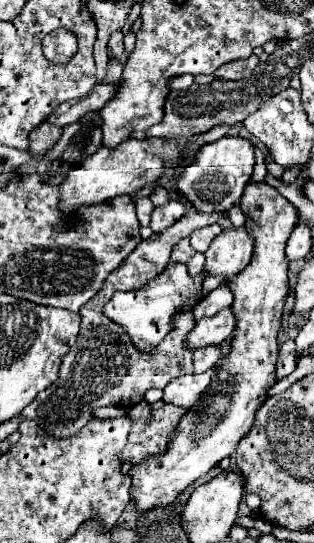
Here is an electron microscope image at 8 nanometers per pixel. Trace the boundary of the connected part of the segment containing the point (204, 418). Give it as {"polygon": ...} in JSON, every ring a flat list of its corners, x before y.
{"polygon":[[250,182,240,198,240,210,246,216,248,234,254,238,254,254,248,268,230,282,234,294,232,310,238,320,232,350,228,358,220,360,220,372,216,374,212,388,208,388,208,396,180,420,174,438,168,444,168,452,132,466,132,500,140,510,170,504,186,486,204,476,222,458,228,458,236,450,240,438,252,428,256,410,264,404,268,388,276,382,276,334,288,294,288,258,284,248,298,222,298,208,276,188,264,182]]}

